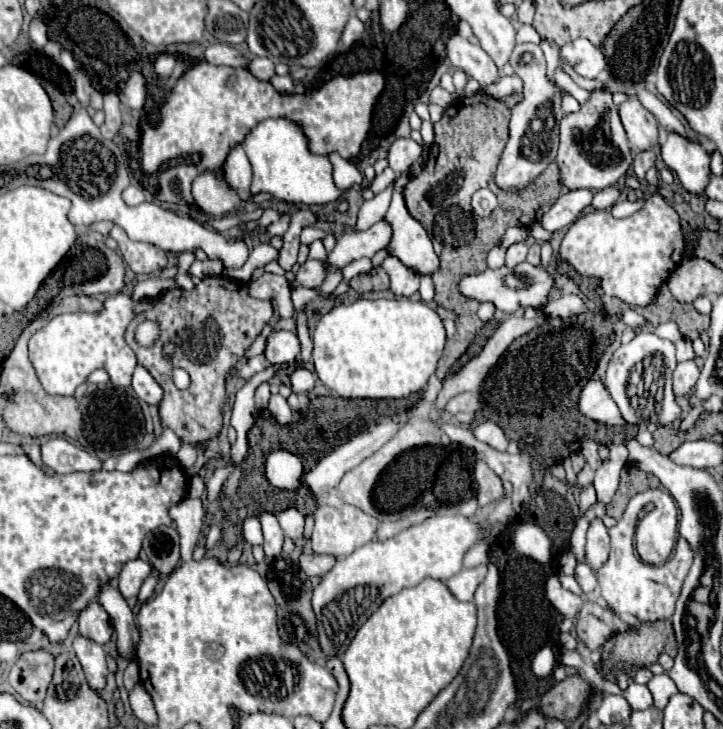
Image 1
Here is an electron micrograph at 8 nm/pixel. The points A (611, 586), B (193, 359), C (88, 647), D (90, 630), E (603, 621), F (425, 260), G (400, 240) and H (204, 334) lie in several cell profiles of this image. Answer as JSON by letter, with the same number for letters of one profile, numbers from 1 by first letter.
{"A":1,"B":2,"C":3,"D":4,"E":5,"F":6,"G":6,"H":2}

